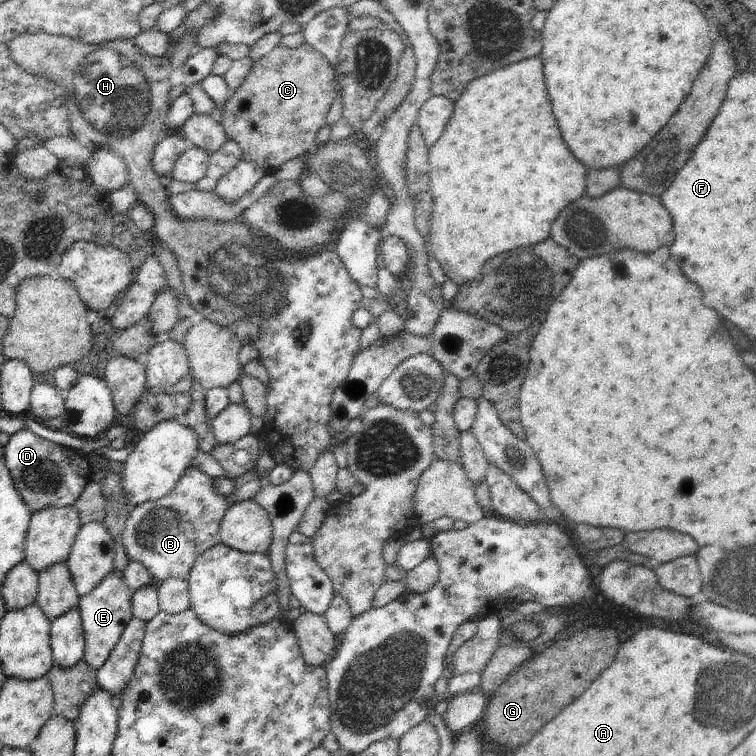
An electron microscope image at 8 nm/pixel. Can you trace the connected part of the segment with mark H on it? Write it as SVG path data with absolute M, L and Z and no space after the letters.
M23 33L18 37L15 37L9 44L9 50L11 53L11 60L19 65L27 74L32 75L44 75L44 78L48 78L52 83L61 85L61 88L65 91L65 96L61 102L67 107L68 119L70 122L70 131L73 137L85 138L89 142L92 142L92 146L97 149L100 147L109 148L114 150L125 162L130 166L128 170L129 182L133 185L134 191L140 200L151 212L154 212L156 216L164 215L164 208L170 208L169 197L164 193L164 181L153 170L152 160L161 138L165 135L162 132L162 126L164 122L164 116L169 111L170 105L168 103L168 95L173 87L170 84L172 79L171 63L168 57L152 57L144 55L141 52L140 46L137 46L132 39L117 39L109 41L108 43L91 44L86 43L82 39L76 39L68 37L67 35L48 35L47 33Z

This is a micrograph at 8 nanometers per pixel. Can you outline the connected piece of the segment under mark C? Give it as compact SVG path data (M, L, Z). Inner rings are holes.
M307 42L296 49L276 46L269 54L256 60L244 83L234 91L231 100L228 100L223 109L224 112L219 115L227 137L240 146L242 159L255 161L265 172L270 173L286 162L311 152L337 95L335 74L328 60Z

